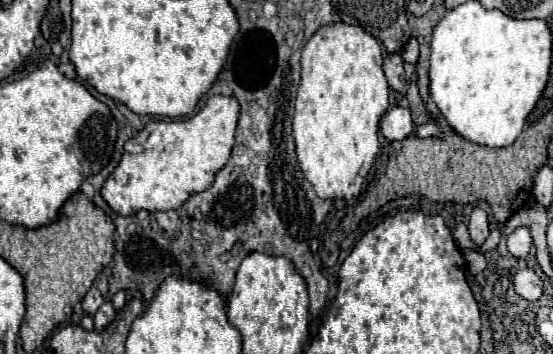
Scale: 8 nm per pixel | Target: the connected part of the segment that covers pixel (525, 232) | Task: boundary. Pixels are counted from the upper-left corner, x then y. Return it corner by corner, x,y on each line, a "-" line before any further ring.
519,227
507,237
507,249
519,259
525,259
529,255
531,247
533,247
533,239
531,239
529,227

